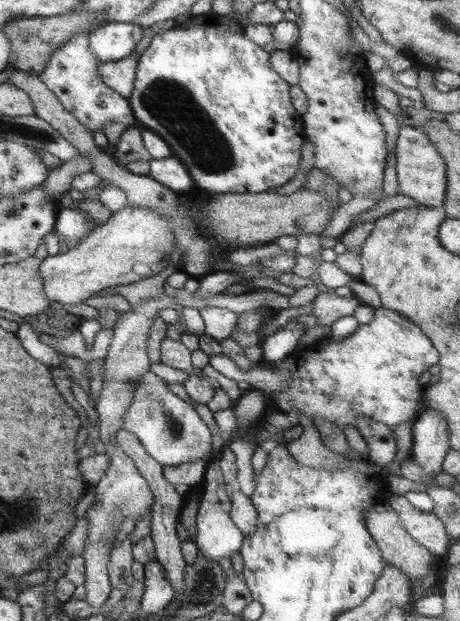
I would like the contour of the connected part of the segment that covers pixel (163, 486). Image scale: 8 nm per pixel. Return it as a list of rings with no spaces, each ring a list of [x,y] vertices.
[[[120,430],[118,434],[114,435],[114,440],[117,447],[122,449],[122,452],[126,453],[130,459],[134,460],[138,473],[146,479],[152,493],[154,493],[155,499],[150,515],[150,535],[154,542],[155,561],[158,561],[164,567],[166,579],[174,587],[174,597],[180,597],[184,593],[184,571],[187,564],[180,551],[180,543],[184,540],[178,537],[176,525],[180,522],[181,510],[184,507],[184,495],[180,495],[174,490],[175,486],[164,478],[163,465],[160,465],[153,457],[150,457],[145,448],[140,444],[140,441],[132,433]]]

